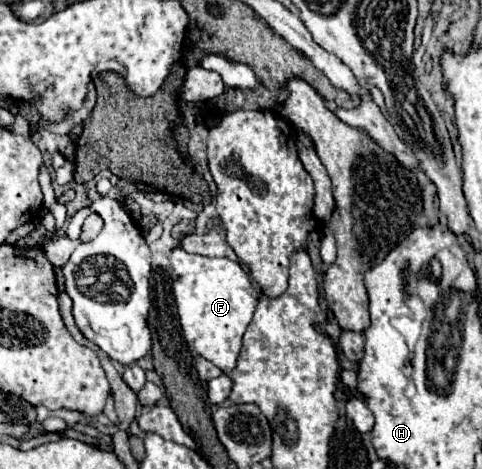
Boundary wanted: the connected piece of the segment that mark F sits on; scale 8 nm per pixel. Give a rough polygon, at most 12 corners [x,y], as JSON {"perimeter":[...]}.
{"perimeter":[[171,253],[187,345],[237,363],[259,301],[227,257]]}

